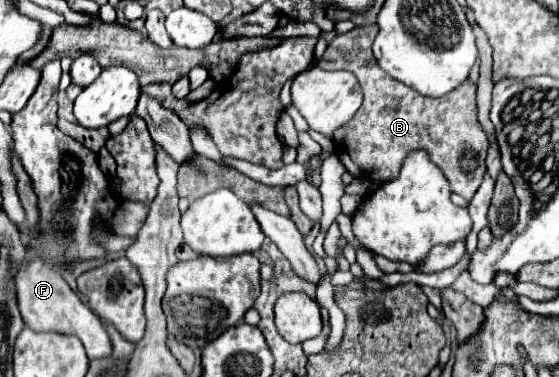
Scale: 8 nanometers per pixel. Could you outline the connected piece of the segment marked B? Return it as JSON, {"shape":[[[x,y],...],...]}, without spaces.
{"shape":[[[364,25],[338,35],[318,63],[322,69],[338,67],[354,73],[364,93],[364,101],[356,115],[334,133],[338,159],[356,179],[388,183],[398,177],[408,153],[424,149],[430,161],[442,169],[452,193],[458,193],[470,201],[482,183],[488,151],[488,137],[476,115],[476,87],[470,81],[464,81],[460,87],[440,99],[424,97],[414,89],[408,89],[404,83],[388,77],[376,65],[376,59],[372,57],[376,33],[378,25]]]}

